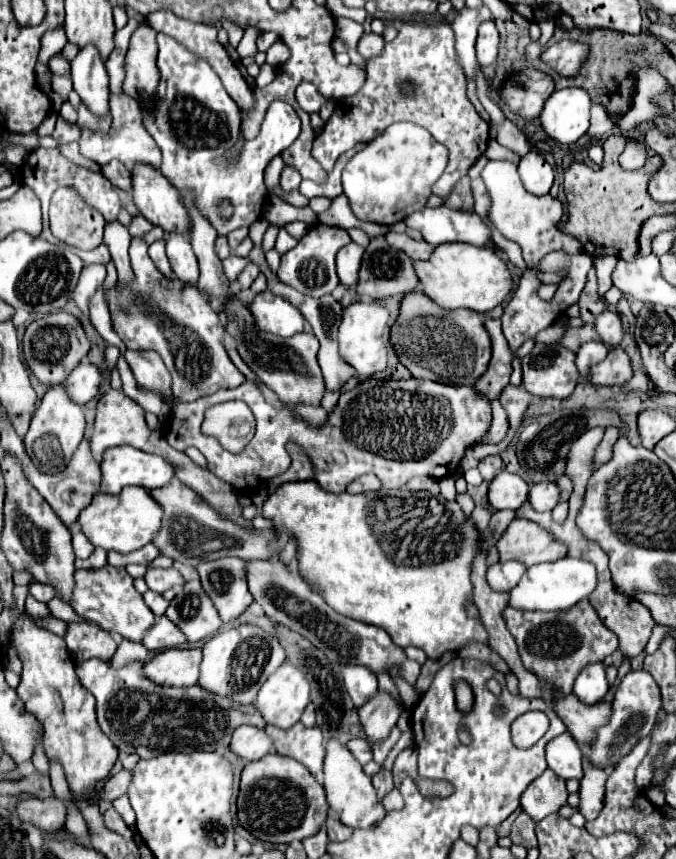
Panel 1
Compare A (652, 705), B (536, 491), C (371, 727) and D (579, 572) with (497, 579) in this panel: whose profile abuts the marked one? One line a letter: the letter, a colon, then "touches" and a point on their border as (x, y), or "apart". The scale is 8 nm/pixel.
A: apart
B: apart
C: apart
D: touches (519, 580)

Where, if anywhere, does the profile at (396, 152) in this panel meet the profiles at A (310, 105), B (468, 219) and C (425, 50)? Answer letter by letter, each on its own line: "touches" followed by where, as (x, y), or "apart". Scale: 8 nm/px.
A: apart
B: touches (415, 211)
C: touches (429, 134)

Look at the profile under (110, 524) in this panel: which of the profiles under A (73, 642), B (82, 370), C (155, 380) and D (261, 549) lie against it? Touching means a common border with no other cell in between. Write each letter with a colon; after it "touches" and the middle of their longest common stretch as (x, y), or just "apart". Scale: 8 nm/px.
A: apart
B: apart
C: apart
D: touches (161, 510)

